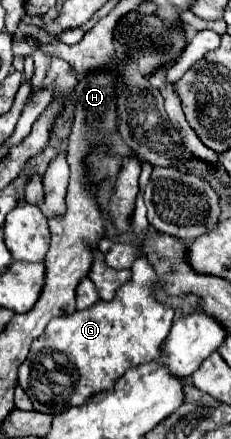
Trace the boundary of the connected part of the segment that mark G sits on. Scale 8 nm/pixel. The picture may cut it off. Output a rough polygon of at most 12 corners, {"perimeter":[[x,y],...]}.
{"perimeter":[[140,256],[112,302],[50,320],[20,364],[60,414],[158,358],[174,308]]}

